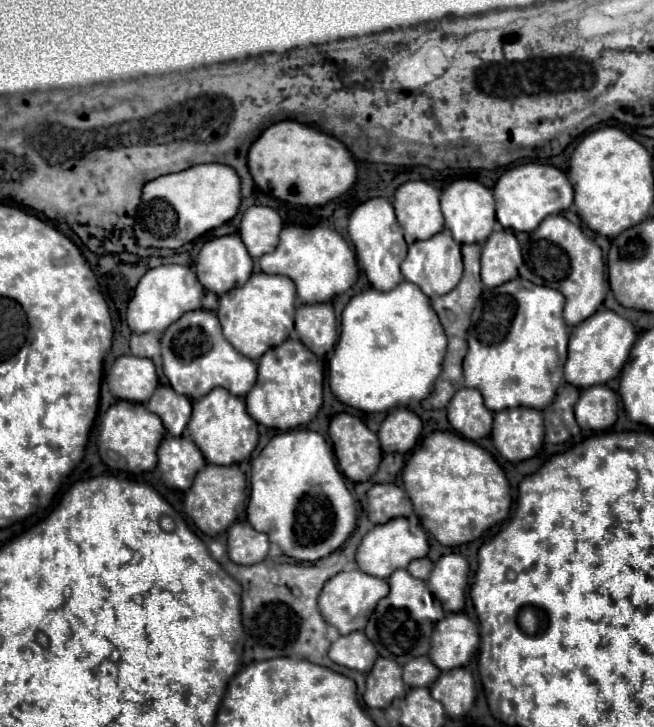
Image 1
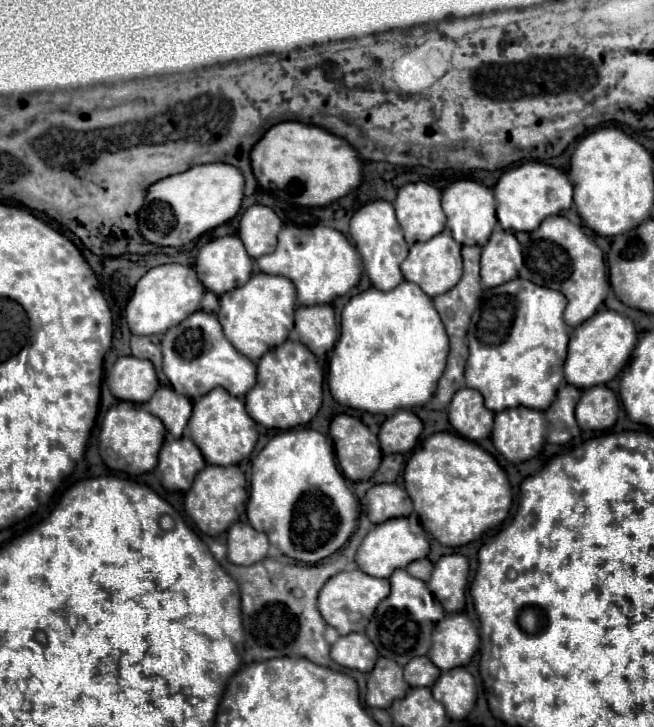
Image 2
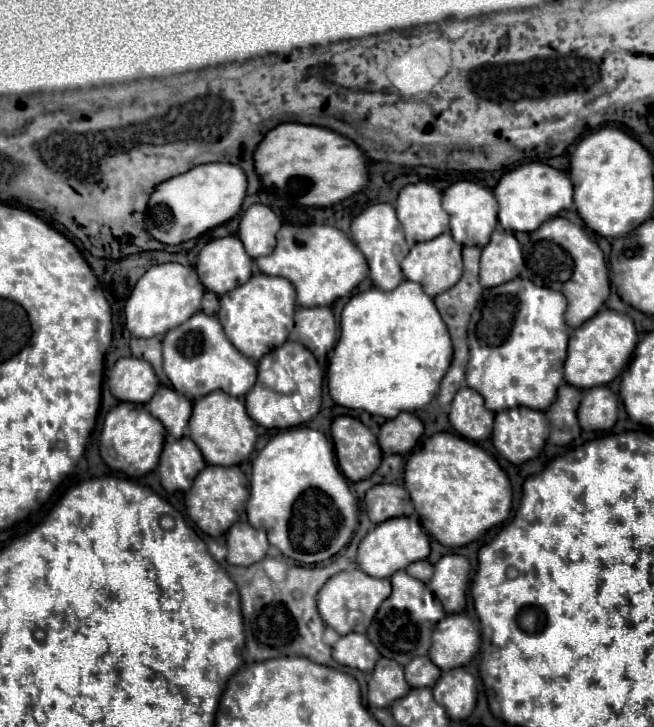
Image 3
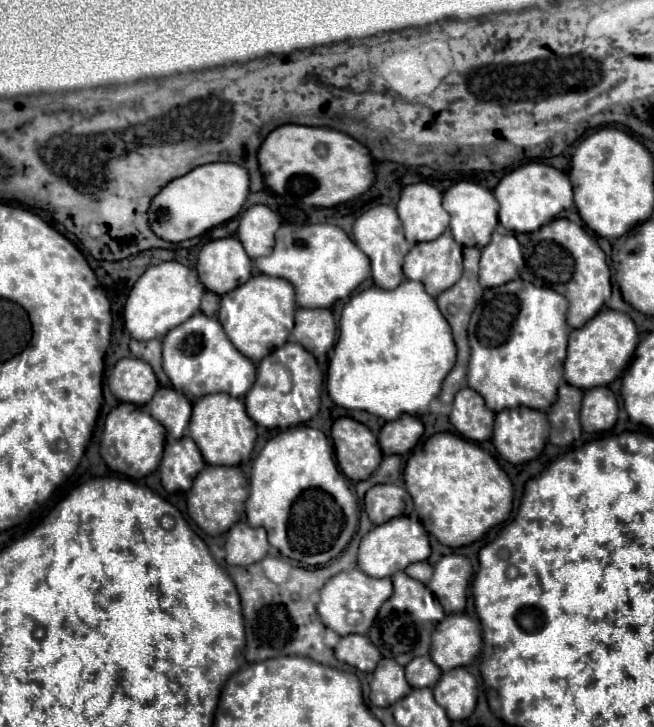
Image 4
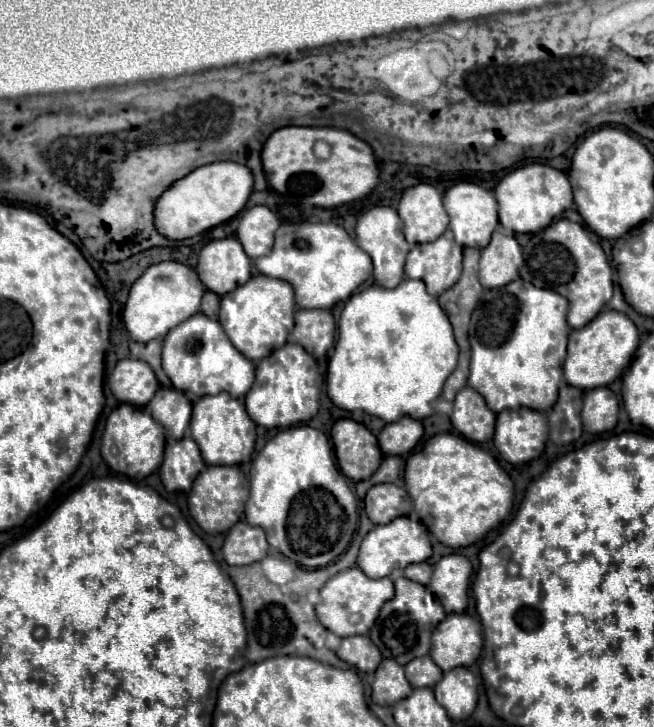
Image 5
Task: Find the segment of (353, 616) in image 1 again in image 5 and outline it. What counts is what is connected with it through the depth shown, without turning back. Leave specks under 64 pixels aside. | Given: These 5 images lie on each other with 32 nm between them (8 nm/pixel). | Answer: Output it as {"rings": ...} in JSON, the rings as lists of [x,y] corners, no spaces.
{"rings":[[[350,568],[332,576],[320,590],[320,604],[316,604],[318,620],[340,638],[368,634],[386,600],[392,598],[394,584],[390,578],[368,578],[360,568]]]}

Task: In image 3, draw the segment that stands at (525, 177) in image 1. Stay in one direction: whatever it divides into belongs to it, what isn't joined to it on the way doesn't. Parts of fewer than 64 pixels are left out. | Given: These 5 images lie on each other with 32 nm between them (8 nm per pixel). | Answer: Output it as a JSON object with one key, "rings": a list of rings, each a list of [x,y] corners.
{"rings":[[[528,162],[514,170],[508,170],[494,188],[498,202],[498,222],[504,230],[514,232],[532,232],[544,220],[558,216],[562,210],[572,206],[572,182],[568,176],[548,164]]]}

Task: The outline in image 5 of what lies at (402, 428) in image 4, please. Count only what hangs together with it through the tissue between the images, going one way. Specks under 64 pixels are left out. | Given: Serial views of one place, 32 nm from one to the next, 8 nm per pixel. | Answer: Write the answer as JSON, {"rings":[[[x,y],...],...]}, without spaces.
{"rings":[[[402,416],[398,422],[386,424],[382,428],[382,432],[378,434],[378,444],[384,456],[390,456],[390,454],[402,456],[402,454],[408,454],[418,444],[422,434],[424,434],[424,428],[420,420]]]}

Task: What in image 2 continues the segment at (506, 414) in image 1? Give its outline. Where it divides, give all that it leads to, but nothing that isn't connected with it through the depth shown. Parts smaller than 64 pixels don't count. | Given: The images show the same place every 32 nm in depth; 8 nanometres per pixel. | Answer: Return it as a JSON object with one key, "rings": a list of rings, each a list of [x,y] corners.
{"rings":[[[512,408],[494,416],[492,442],[508,462],[524,462],[534,458],[544,444],[544,414],[532,408]]]}

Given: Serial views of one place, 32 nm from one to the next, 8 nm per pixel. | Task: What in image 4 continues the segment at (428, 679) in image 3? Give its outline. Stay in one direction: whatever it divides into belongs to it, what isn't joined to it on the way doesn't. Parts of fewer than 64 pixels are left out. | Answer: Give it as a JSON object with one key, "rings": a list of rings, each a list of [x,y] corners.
{"rings":[[[418,656],[406,666],[406,680],[412,688],[432,688],[440,674],[440,668],[432,664],[430,656]]]}

